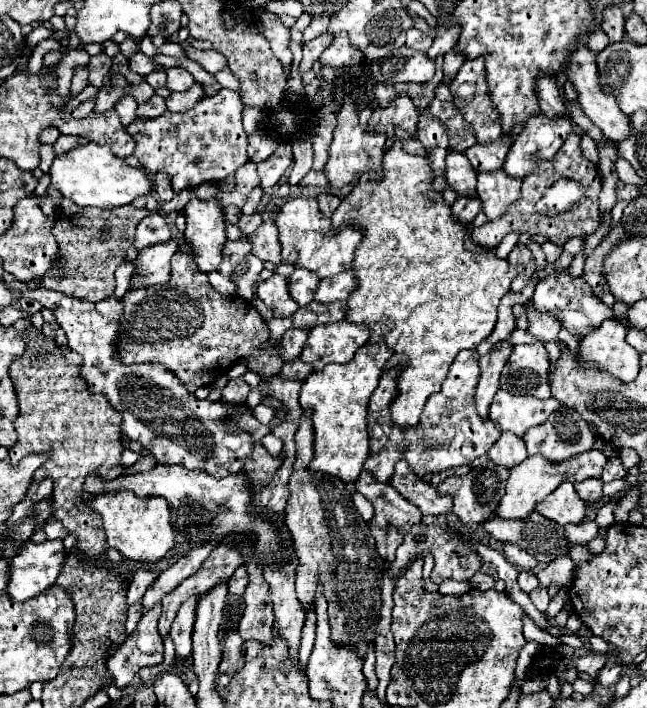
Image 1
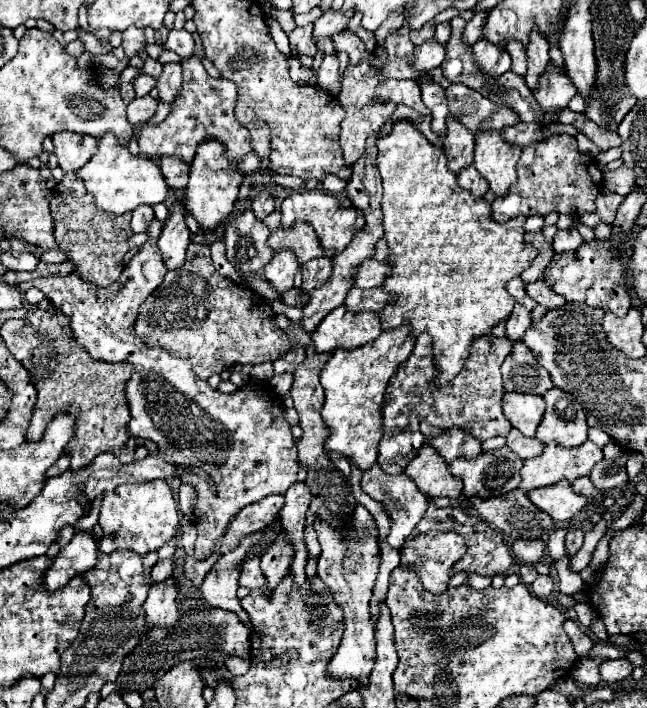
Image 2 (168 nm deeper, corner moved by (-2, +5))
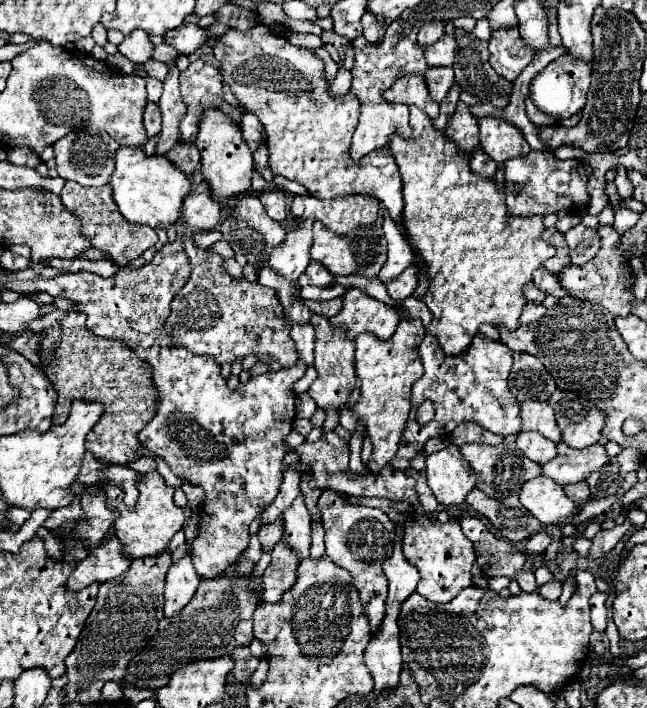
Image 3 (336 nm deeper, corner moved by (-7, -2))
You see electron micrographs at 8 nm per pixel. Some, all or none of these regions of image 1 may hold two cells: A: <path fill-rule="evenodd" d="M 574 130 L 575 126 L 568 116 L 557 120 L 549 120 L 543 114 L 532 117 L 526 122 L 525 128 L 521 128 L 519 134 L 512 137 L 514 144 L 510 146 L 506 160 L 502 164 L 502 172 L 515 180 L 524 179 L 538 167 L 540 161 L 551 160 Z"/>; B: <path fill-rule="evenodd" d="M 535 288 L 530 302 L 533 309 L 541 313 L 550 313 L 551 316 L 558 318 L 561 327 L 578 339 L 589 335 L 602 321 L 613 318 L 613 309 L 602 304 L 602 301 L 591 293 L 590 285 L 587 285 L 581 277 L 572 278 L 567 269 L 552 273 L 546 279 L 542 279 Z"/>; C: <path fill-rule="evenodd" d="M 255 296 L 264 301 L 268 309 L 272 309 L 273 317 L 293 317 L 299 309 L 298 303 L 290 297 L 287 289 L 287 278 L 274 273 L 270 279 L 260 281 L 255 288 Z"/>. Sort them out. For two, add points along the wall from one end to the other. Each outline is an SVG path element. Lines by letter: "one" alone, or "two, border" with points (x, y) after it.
A: one
B: one
C: one

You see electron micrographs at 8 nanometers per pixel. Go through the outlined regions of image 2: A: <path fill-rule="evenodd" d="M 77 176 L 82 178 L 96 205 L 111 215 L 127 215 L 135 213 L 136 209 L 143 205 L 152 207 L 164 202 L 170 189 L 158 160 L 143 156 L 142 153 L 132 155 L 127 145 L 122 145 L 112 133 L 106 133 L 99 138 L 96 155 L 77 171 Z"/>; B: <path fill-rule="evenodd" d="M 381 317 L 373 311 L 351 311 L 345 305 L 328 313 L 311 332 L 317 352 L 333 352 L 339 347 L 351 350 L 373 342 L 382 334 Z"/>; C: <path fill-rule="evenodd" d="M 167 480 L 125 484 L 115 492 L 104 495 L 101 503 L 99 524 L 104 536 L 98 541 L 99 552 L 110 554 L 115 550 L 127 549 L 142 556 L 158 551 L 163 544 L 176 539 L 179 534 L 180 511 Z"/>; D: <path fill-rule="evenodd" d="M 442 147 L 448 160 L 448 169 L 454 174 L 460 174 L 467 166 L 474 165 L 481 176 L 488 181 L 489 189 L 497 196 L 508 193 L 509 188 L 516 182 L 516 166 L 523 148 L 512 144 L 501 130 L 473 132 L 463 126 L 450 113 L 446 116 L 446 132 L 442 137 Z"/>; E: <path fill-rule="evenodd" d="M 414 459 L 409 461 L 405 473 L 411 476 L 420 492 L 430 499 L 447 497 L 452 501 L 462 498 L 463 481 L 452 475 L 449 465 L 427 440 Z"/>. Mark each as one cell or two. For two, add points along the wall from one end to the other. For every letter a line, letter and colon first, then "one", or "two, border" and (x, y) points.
A: one
B: one
C: one
D: two, border (474, 135), (473, 150), (473, 164)
E: one

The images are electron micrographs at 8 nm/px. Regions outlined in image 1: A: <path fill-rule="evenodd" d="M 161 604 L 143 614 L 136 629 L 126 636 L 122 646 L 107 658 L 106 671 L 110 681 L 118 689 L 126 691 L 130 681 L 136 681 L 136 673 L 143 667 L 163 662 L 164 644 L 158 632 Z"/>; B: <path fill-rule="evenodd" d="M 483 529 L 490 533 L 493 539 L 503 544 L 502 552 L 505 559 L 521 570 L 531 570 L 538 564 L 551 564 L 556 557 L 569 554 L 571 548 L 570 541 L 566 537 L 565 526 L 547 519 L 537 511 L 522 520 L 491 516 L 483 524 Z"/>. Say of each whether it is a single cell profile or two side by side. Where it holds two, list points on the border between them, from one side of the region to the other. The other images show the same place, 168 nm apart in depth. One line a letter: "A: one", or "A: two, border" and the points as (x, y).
A: one
B: two, border (503, 544), (511, 542), (519, 548), (523, 548), (538, 563)

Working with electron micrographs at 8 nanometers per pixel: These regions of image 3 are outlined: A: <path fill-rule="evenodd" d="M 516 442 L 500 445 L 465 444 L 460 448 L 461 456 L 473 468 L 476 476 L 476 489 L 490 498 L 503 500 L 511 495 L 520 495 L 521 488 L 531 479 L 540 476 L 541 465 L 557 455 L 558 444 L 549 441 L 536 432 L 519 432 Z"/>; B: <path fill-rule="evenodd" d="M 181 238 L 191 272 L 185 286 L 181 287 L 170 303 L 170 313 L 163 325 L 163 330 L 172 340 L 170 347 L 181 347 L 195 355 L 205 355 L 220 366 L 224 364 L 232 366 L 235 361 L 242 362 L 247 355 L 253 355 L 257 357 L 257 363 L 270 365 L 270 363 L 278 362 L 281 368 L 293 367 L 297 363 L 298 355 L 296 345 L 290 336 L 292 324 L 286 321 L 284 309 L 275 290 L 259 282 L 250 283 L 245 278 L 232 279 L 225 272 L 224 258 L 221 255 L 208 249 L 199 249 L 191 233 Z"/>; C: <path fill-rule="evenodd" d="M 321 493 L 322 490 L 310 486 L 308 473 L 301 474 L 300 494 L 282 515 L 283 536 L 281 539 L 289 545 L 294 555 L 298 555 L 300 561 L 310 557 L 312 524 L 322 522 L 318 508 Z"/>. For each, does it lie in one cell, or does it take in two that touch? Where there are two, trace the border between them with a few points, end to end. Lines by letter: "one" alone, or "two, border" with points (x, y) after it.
A: two, border (516, 442), (516, 445), (539, 466)
B: one
C: two, border (300, 494), (307, 508), (312, 523)

